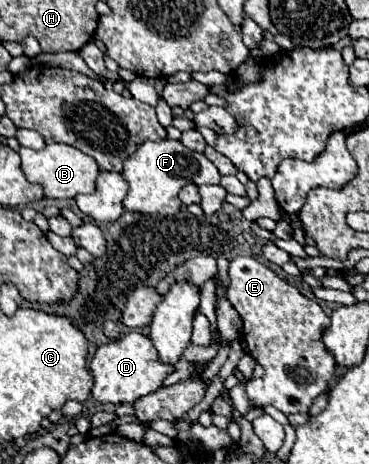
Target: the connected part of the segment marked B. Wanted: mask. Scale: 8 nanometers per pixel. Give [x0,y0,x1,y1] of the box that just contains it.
[18,144,100,198]

